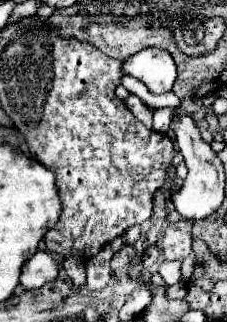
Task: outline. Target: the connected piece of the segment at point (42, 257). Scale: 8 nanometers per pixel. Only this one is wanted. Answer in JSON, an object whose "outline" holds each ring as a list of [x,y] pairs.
{"outline":[[[35,252],[35,256],[23,266],[23,272],[21,272],[21,286],[25,290],[33,290],[33,288],[39,288],[51,280],[57,278],[57,262],[53,260],[53,256],[49,252]]]}

